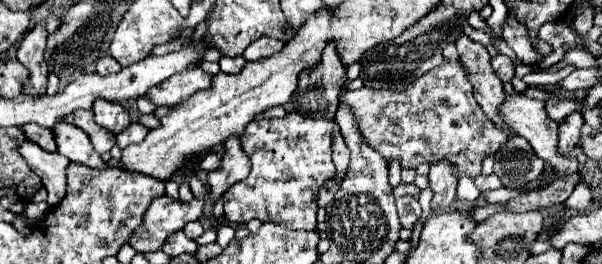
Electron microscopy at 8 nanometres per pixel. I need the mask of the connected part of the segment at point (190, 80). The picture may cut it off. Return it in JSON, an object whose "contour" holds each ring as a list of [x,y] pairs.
{"contour":[[[189,68],[187,72],[179,72],[179,76],[171,76],[163,84],[151,88],[147,96],[157,104],[157,106],[173,106],[181,100],[187,100],[193,96],[197,90],[207,90],[211,88],[211,74],[207,74],[203,68]]]}

